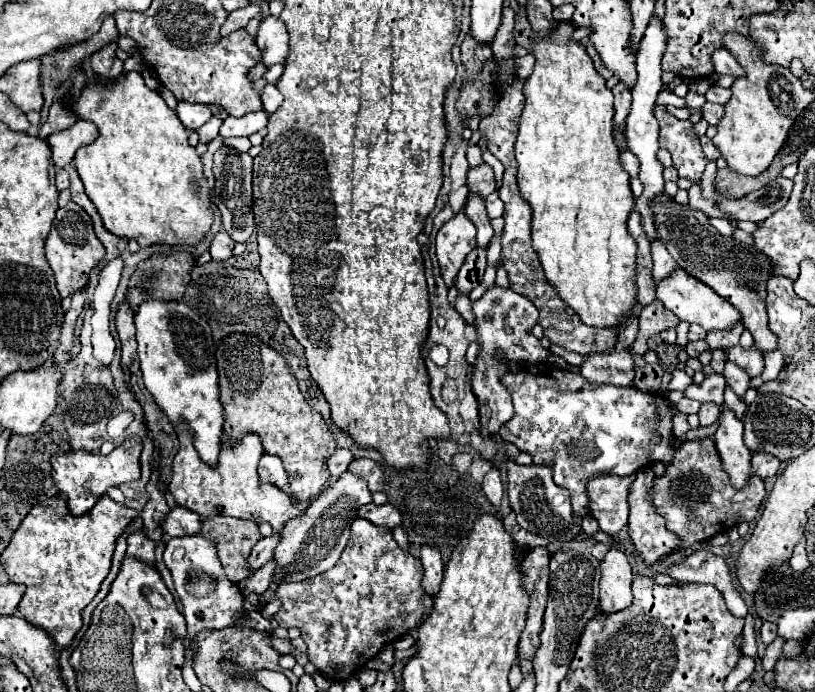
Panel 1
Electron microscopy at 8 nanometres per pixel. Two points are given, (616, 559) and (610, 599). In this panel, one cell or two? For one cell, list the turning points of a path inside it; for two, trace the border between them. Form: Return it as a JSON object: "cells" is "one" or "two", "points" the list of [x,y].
{"cells":"one","points":[[613,579]]}

